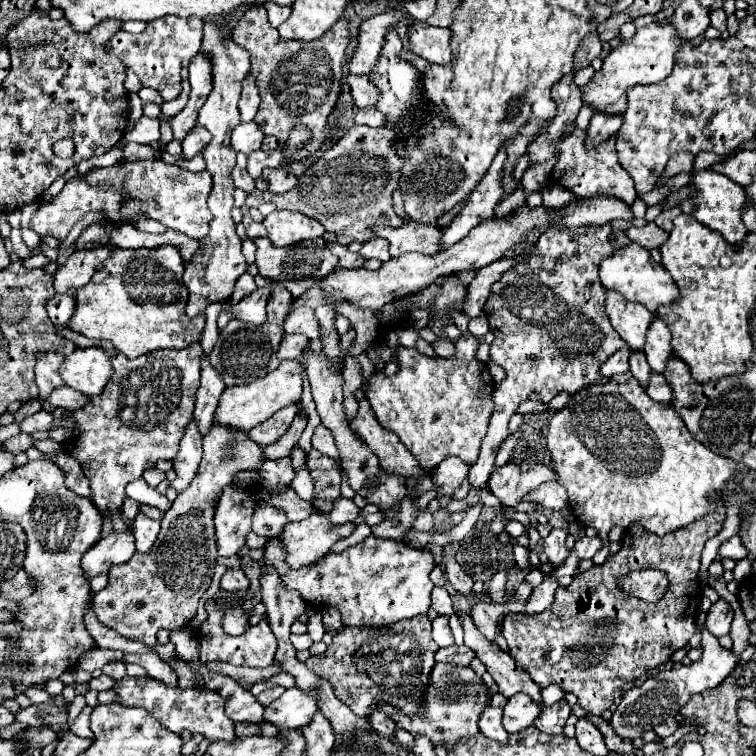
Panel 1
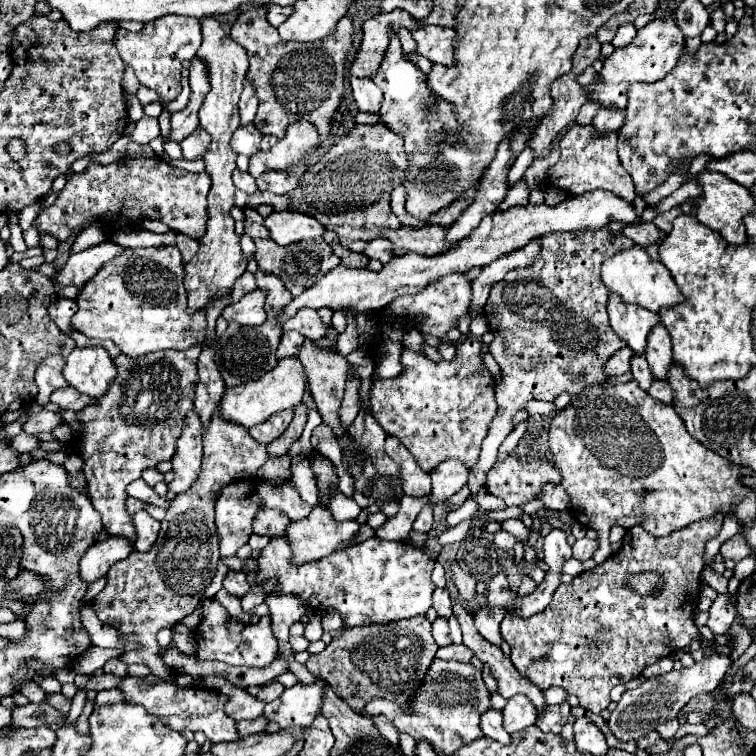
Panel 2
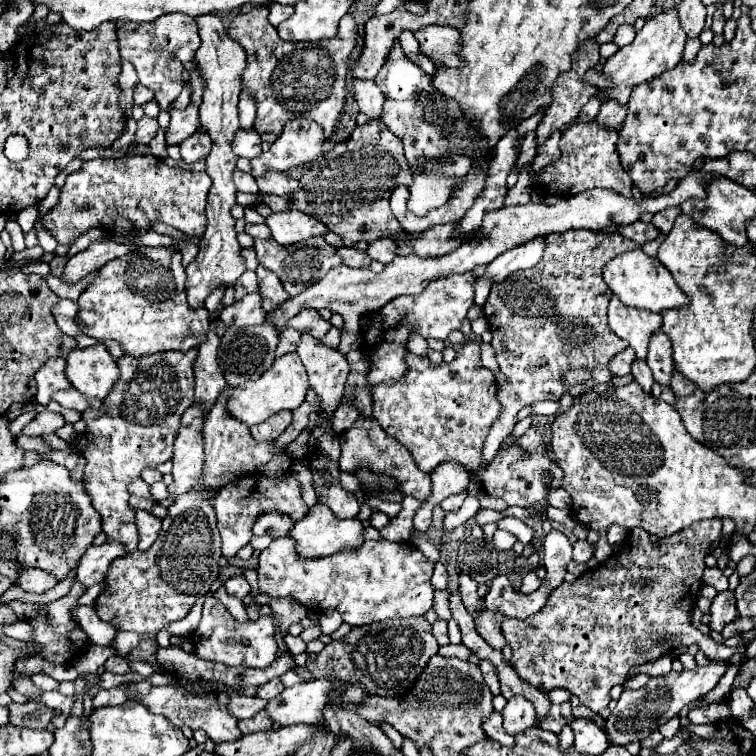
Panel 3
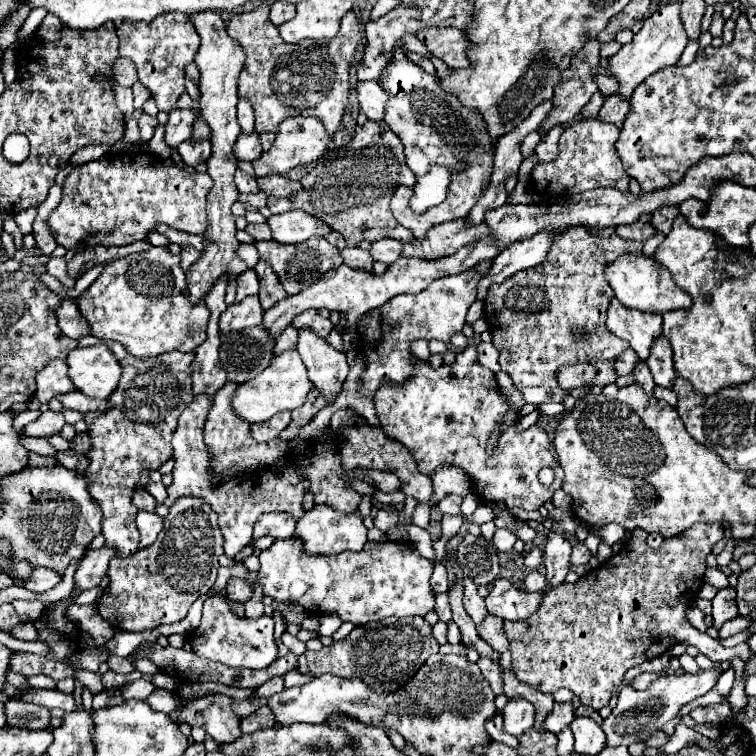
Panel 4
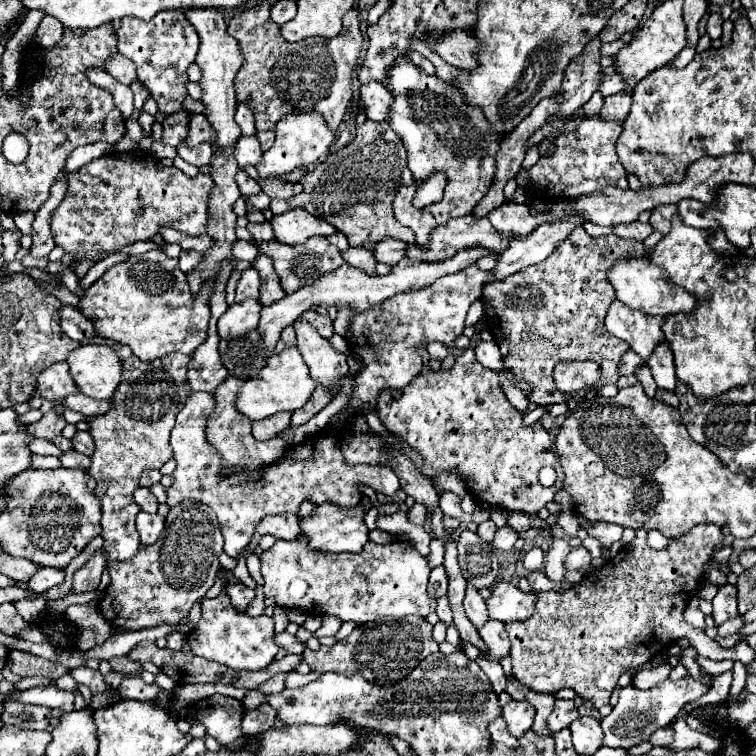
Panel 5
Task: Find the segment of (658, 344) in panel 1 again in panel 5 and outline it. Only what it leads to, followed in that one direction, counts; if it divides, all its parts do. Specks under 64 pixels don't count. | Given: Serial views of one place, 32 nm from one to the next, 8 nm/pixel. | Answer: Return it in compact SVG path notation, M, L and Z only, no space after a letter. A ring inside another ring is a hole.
M668 342L660 344L660 348L656 348L656 352L648 358L646 364L652 370L652 376L658 384L658 388L674 392L674 388L676 388L676 368L674 368L674 356L668 348Z

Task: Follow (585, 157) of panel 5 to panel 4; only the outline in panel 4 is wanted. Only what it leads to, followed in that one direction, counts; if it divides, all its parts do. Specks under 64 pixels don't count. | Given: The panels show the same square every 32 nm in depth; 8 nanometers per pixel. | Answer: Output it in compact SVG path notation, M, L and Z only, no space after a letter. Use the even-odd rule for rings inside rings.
M598 118L576 122L572 130L566 130L560 136L558 156L552 162L538 162L536 168L532 168L530 190L534 190L536 196L544 198L544 202L562 200L586 190L606 188L606 186L628 192L630 176L624 172L624 166L620 164L620 158L614 148L618 134L620 128L616 124L606 124Z

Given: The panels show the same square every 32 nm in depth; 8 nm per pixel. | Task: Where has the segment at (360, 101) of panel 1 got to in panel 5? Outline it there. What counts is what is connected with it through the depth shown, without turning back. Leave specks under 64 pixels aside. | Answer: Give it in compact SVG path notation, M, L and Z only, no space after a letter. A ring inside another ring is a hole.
M364 84L360 86L360 100L364 100L364 104L368 104L368 112L366 116L374 122L386 122L394 104L394 96L392 92L384 86L384 84Z

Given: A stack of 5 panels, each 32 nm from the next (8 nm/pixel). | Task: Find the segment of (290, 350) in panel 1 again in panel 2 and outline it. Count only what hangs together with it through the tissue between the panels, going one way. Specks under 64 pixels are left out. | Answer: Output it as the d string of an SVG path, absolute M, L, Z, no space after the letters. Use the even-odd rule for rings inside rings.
M288 330L288 332L282 332L282 338L280 338L280 346L276 350L276 358L284 358L284 356L296 356L300 344L304 342L304 336L296 330Z

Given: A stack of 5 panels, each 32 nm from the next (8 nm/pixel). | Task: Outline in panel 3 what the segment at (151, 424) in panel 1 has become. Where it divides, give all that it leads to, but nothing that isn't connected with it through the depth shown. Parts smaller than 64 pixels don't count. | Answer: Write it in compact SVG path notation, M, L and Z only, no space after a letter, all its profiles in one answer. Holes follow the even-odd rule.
M196 350L190 352L160 352L156 356L144 356L144 358L132 358L122 356L118 360L120 366L120 380L116 382L116 388L104 398L104 404L108 408L100 408L100 412L84 412L82 420L86 422L86 438L88 448L84 450L84 456L88 460L84 470L86 490L92 496L94 508L102 514L102 530L106 534L108 542L118 542L124 546L124 550L130 554L138 546L138 532L134 524L136 510L130 506L128 498L128 486L140 478L140 472L144 468L156 468L158 464L172 458L172 440L176 436L176 428L180 426L182 412L194 402L194 374L192 364L196 358Z

